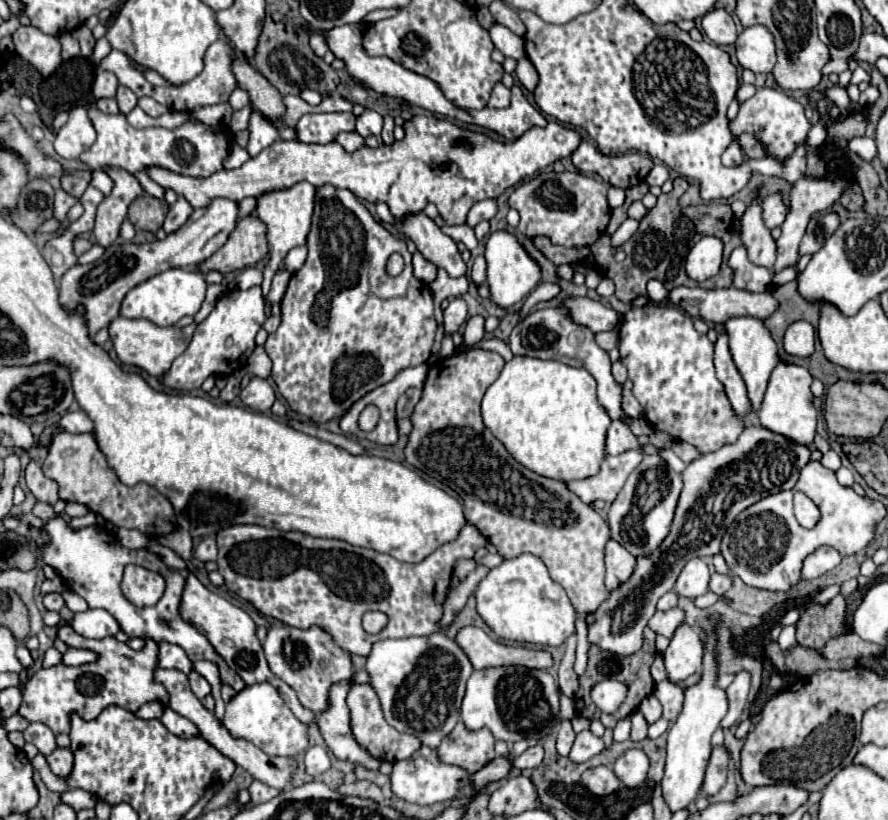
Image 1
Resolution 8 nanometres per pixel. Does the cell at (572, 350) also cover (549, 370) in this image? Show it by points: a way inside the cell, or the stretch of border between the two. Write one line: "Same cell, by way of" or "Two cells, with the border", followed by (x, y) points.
Two cells, with the border (515, 356), (528, 356), (543, 359), (544, 361), (559, 361), (560, 363), (570, 365), (570, 367), (586, 368), (586, 371), (596, 380), (598, 401)

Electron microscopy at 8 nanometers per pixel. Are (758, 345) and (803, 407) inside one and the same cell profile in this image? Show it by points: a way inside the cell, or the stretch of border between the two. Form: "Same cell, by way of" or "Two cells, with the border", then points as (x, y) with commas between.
Two cells, with the border (755, 414), (759, 411), (759, 408), (761, 407), (766, 389), (768, 388), (770, 375), (772, 374), (774, 367), (776, 367), (776, 365), (780, 362)

